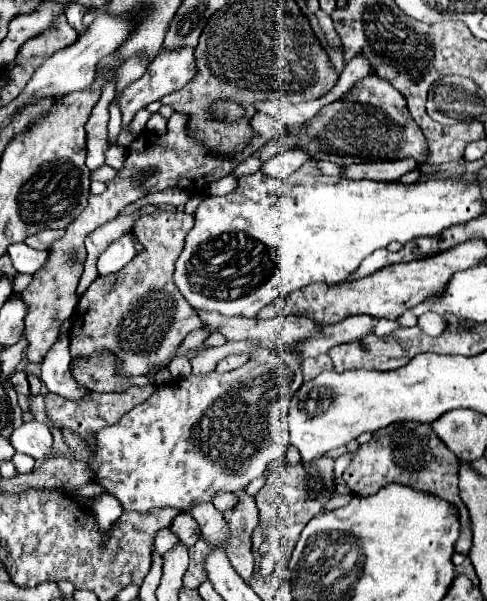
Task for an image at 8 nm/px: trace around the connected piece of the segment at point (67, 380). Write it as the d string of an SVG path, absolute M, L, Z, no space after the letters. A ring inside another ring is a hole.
M63 334L59 342L51 346L51 350L45 354L45 360L41 364L41 380L49 388L49 392L59 394L71 402L81 400L85 394L89 394L89 388L81 386L73 374L71 374L71 356L69 356L69 334Z

